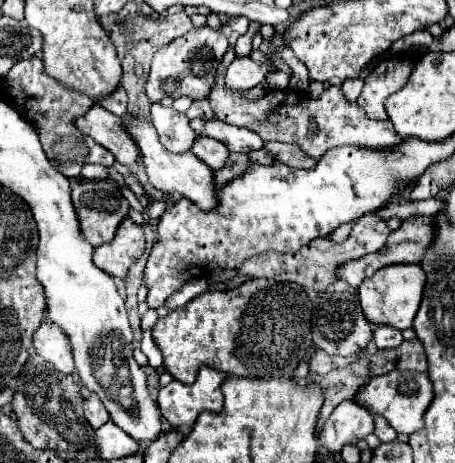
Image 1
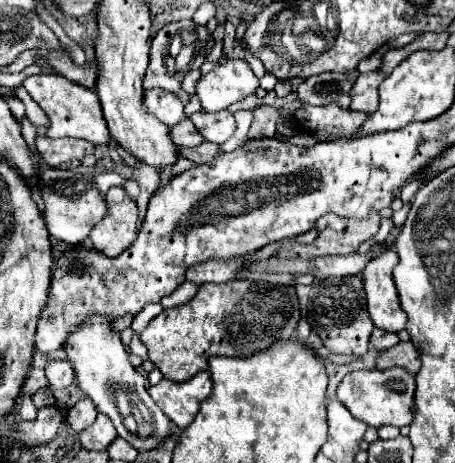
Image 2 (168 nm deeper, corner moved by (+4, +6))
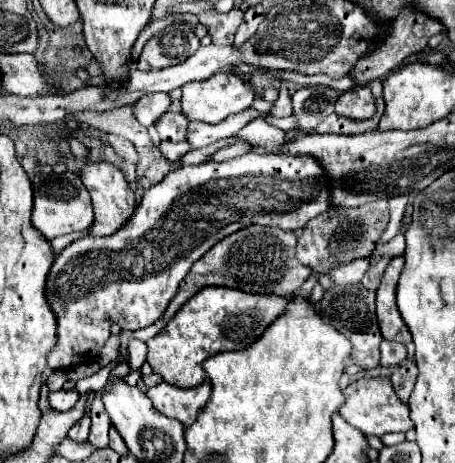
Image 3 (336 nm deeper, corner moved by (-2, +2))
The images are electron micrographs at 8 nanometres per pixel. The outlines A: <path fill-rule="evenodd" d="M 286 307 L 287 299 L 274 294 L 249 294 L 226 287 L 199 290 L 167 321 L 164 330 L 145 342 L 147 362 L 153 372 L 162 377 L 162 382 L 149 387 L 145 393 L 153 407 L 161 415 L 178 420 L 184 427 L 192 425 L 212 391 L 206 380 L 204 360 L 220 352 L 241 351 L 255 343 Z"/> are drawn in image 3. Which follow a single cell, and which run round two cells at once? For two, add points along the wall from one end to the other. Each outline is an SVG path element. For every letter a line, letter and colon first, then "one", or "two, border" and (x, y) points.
A: two, border (205, 379), (203, 382), (187, 388), (162, 381)

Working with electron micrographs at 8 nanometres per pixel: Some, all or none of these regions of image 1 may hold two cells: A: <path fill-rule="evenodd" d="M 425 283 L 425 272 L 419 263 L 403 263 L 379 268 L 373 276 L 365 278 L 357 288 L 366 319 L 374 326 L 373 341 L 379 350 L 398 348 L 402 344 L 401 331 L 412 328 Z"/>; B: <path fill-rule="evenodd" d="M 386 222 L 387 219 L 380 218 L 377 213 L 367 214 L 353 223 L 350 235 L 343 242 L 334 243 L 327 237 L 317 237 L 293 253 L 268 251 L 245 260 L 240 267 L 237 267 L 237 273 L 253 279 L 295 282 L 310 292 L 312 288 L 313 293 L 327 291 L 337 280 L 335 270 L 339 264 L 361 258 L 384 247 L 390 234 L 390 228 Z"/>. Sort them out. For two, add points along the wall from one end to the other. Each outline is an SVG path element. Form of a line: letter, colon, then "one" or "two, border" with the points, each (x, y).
A: two, border (374, 326), (387, 324), (401, 330)
B: one

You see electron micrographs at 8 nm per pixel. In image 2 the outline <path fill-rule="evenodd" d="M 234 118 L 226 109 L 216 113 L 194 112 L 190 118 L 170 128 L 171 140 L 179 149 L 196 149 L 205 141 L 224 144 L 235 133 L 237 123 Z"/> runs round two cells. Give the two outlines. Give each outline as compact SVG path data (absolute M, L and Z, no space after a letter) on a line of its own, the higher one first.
M225 109L216 113L203 110L194 112L189 119L205 141L221 145L235 133L237 123L234 118L233 114Z
M189 118L182 120L180 124L175 124L170 128L171 140L181 148L196 149L199 148L202 143L205 143L202 134L198 132L198 129L194 126L194 123Z

